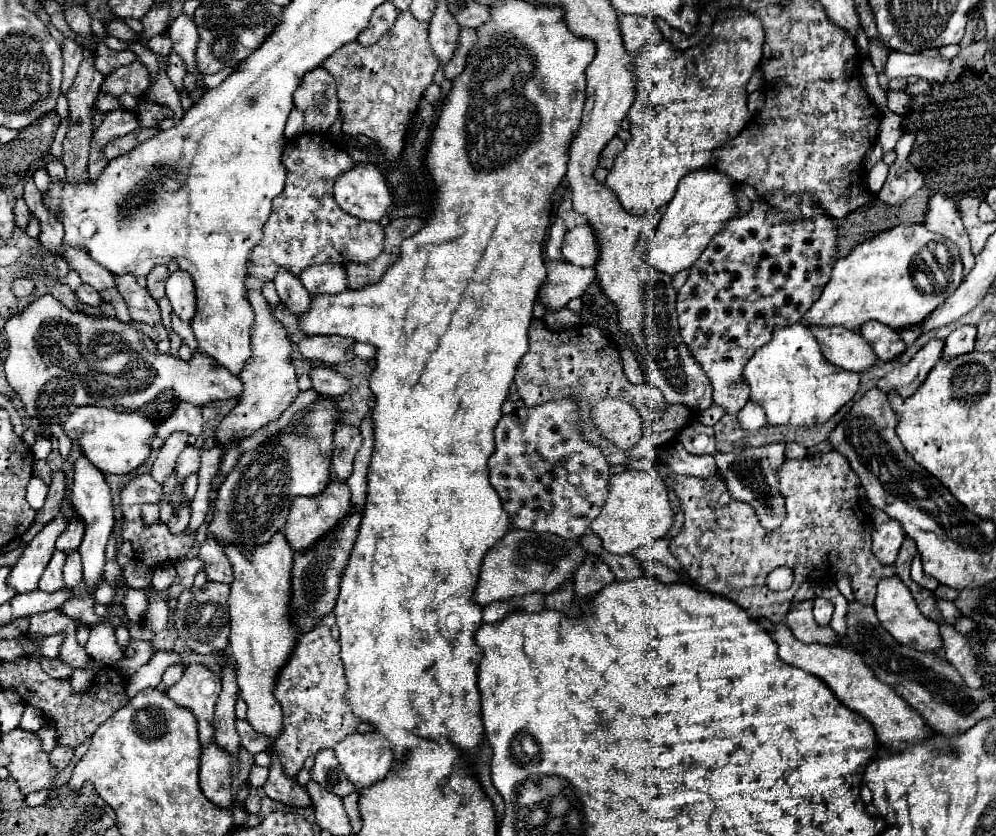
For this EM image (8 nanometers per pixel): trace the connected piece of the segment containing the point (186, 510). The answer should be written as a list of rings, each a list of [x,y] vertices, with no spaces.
[[[184,505],[184,507],[180,507],[180,509],[172,515],[168,527],[170,527],[172,533],[182,533],[182,531],[188,527],[188,521],[190,521],[190,507]]]

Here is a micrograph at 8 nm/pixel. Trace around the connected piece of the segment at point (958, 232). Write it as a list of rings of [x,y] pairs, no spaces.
[[[932,195],[924,225],[926,225],[926,229],[940,233],[958,245],[962,265],[964,265],[964,275],[968,275],[970,267],[974,267],[974,255],[970,251],[970,239],[968,239],[968,233],[962,225],[956,203],[952,199],[946,199],[944,195]]]

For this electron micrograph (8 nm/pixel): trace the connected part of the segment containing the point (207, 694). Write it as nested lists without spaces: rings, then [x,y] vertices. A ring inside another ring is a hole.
[[[204,665],[186,667],[182,679],[168,689],[168,697],[176,705],[182,705],[196,715],[202,747],[214,741],[212,719],[218,695],[220,695],[220,679],[214,677]]]

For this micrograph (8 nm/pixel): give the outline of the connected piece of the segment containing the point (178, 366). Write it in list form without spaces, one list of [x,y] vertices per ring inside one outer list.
[[[52,295],[36,299],[20,315],[8,319],[4,331],[8,337],[6,379],[20,395],[26,413],[40,419],[42,425],[62,425],[82,405],[106,409],[122,405],[136,411],[166,389],[176,391],[180,401],[192,405],[242,397],[242,381],[226,369],[214,367],[210,357],[200,351],[188,363],[172,359],[168,353],[160,355],[156,343],[132,325],[110,317],[72,313]]]

